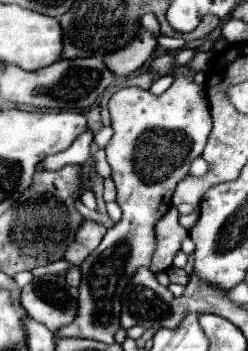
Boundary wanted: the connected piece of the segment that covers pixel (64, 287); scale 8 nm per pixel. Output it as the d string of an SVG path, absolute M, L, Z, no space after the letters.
M63 276L33 280L21 290L21 306L27 314L45 324L49 330L67 326L77 312L77 290L71 288Z

